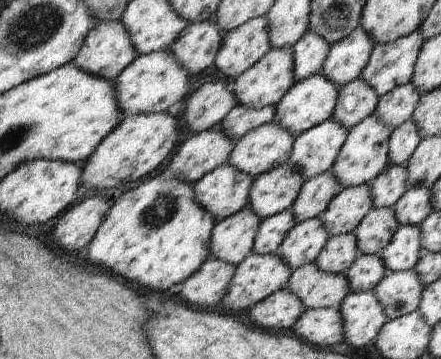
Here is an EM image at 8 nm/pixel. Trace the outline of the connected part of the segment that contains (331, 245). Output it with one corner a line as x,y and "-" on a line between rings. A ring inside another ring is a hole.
339,234
329,237
314,264
321,271
345,275
358,256
356,237
353,234

